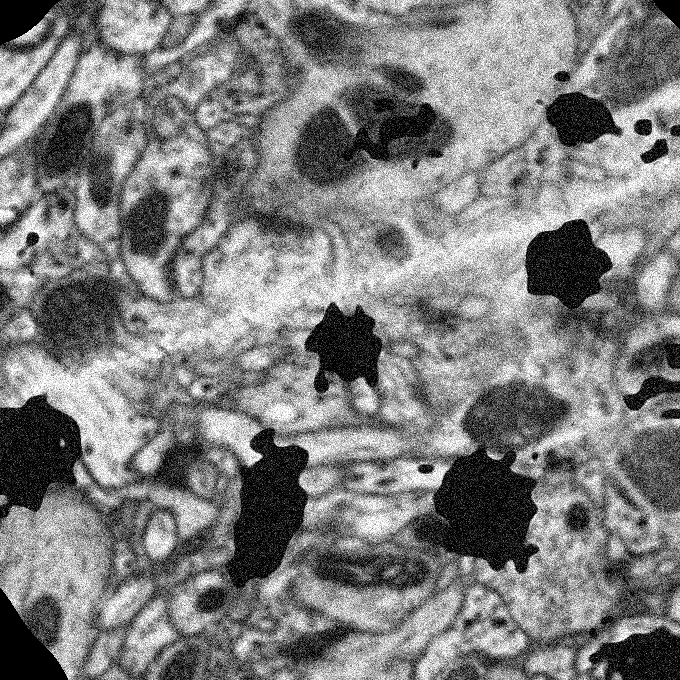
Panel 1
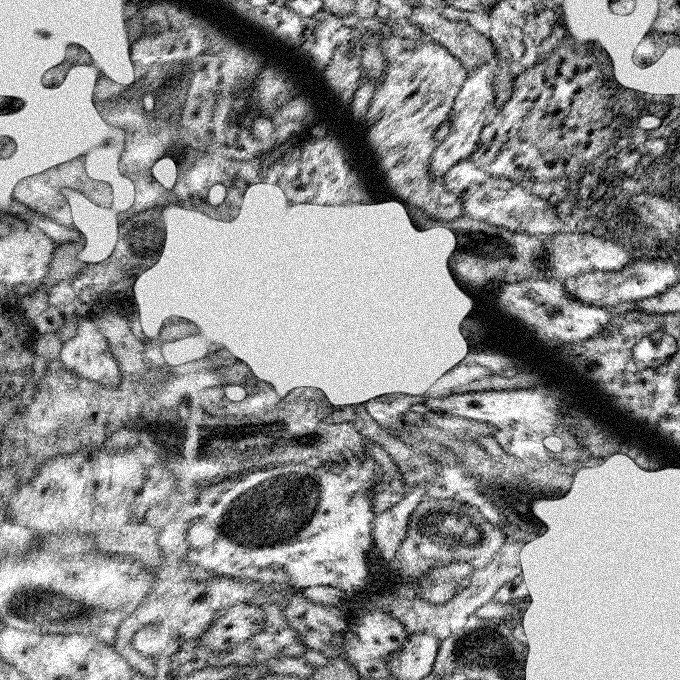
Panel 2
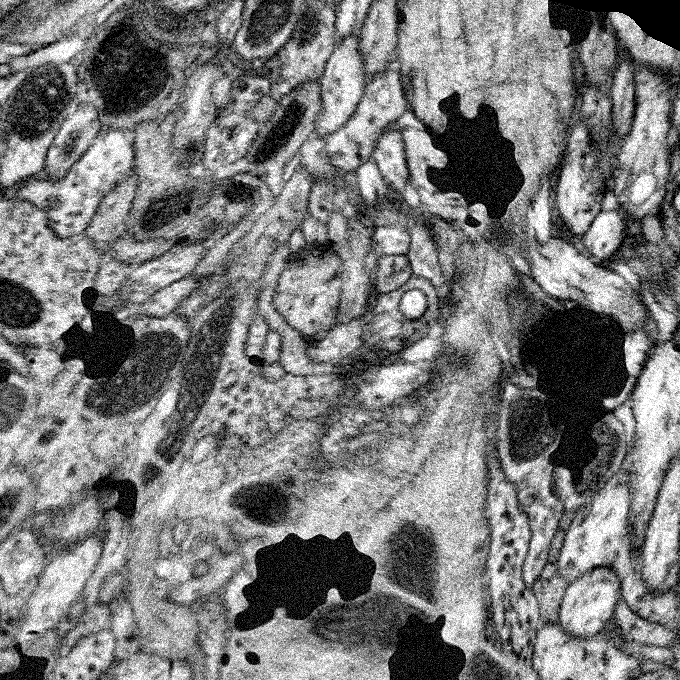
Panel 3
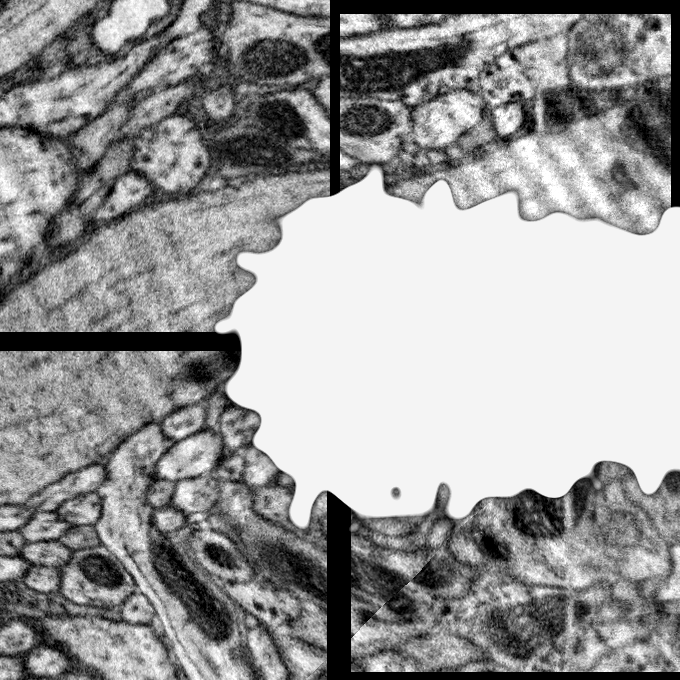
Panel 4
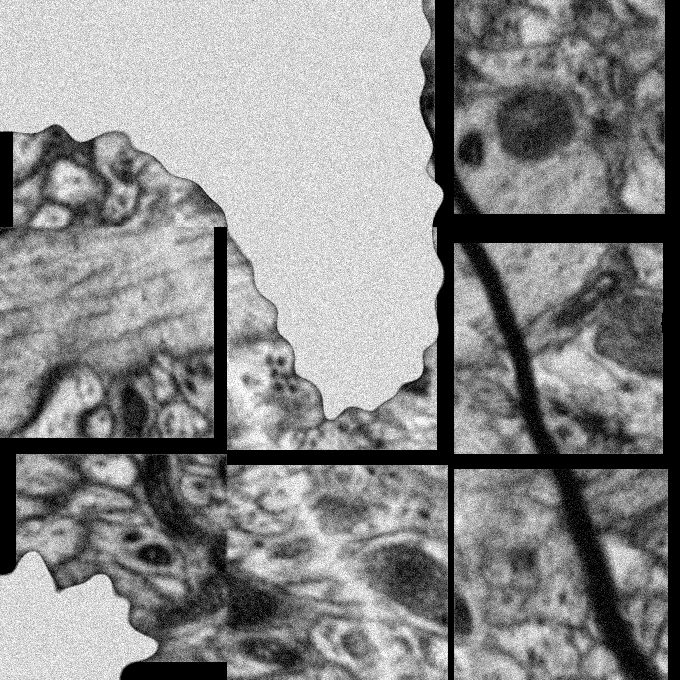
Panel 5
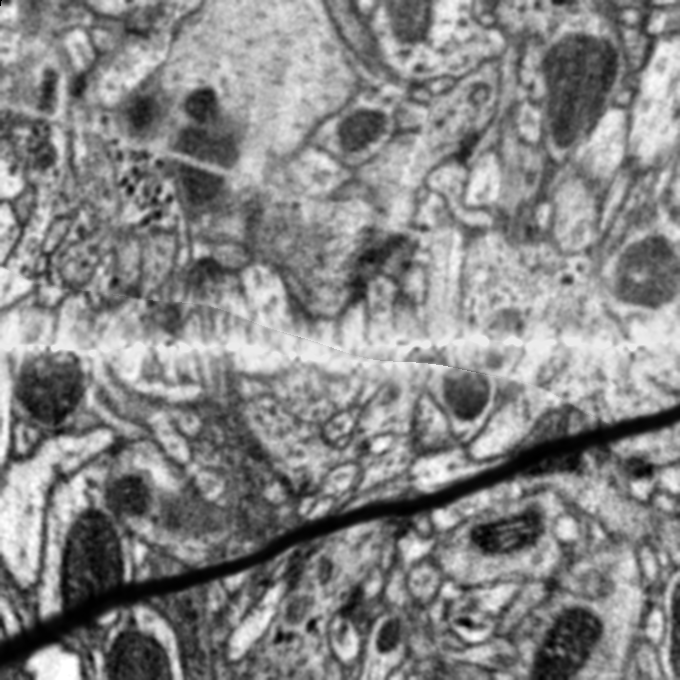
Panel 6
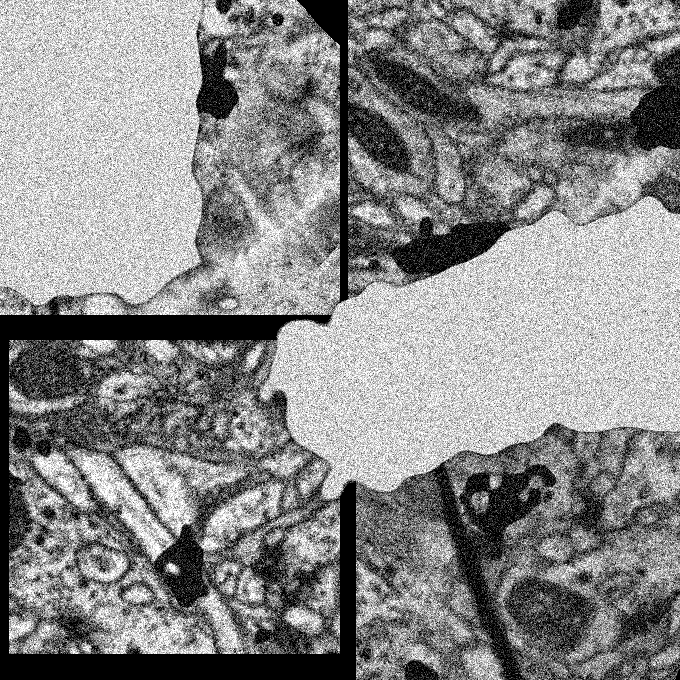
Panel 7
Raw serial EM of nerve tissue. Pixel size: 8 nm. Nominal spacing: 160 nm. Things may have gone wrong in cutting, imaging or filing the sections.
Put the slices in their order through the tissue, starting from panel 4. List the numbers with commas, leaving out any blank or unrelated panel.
4, 5, 3, 1, 6, 7, 2

